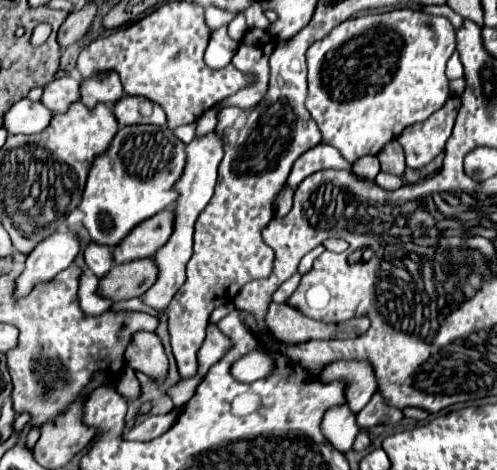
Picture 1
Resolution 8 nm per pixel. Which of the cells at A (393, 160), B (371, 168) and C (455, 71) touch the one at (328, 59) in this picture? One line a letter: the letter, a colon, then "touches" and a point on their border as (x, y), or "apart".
A: touches (385, 145)
B: touches (363, 156)
C: touches (446, 65)

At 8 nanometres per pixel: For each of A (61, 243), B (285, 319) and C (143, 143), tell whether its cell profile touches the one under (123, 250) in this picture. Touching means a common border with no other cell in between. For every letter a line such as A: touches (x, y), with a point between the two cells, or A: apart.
A: apart
B: apart
C: touches (140, 223)

